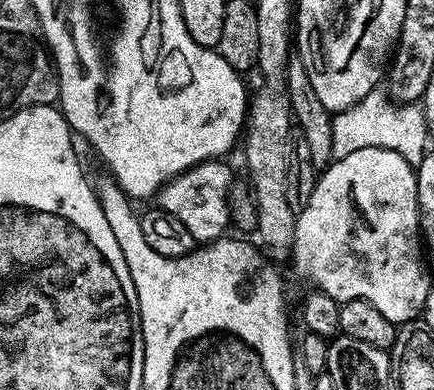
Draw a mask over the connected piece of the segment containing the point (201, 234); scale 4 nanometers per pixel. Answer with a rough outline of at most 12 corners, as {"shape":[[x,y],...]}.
{"shape":[[225,160],[200,162],[165,183],[160,209],[194,243],[230,229],[235,185]]}

